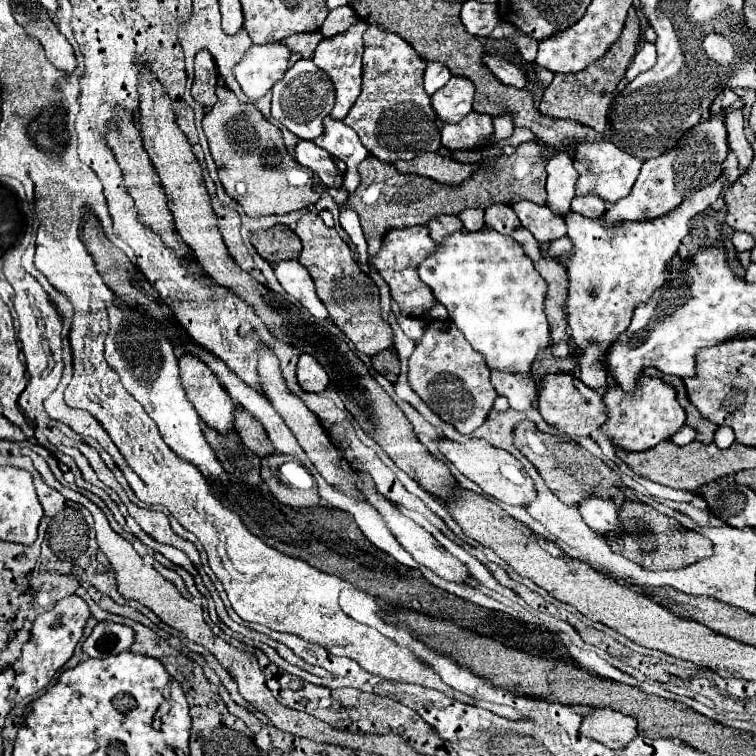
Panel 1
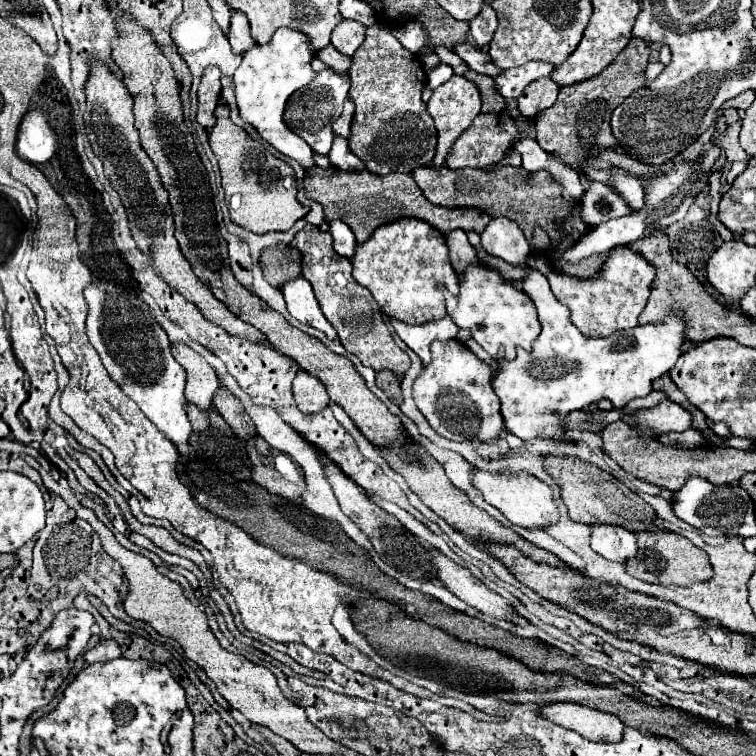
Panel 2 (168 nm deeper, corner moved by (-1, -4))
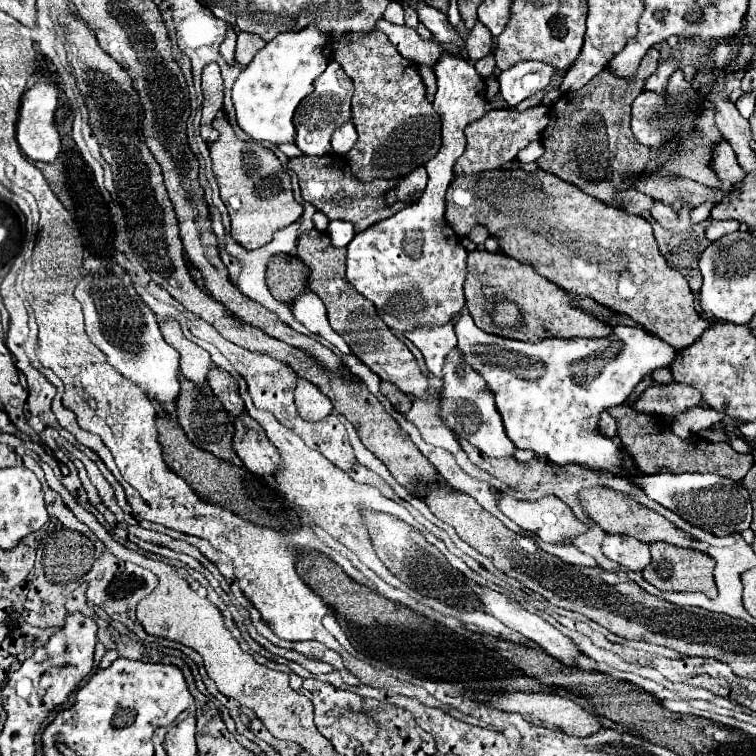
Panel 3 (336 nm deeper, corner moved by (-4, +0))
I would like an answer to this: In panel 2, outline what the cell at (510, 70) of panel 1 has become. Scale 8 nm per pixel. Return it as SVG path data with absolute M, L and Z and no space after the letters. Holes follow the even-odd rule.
M462 43L462 45L456 45L454 51L468 63L470 69L474 69L476 73L484 73L484 75L490 75L490 77L498 77L502 75L502 69L498 69L490 55L484 53L482 49L476 49L472 43Z

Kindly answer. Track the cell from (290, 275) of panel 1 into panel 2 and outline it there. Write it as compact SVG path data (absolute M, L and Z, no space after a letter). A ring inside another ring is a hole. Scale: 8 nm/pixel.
M296 277L292 281L286 281L282 285L282 293L286 299L286 307L288 313L292 317L296 317L298 321L316 327L318 331L324 331L328 335L328 339L336 339L336 331L330 325L330 321L324 317L324 313L320 311L320 305L316 303L312 285L304 279L304 277Z

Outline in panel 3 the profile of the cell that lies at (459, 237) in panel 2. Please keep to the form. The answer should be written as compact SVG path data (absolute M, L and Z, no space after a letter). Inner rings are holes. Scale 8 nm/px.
M471 251L467 257L467 281L465 281L465 299L467 309L483 331L507 337L507 339L519 339L519 341L541 341L547 337L587 337L587 339L601 339L613 333L613 327L591 313L585 313L581 307L577 307L569 295L555 283L547 281L543 275L539 275L531 265L521 263L517 259L511 259L503 253L489 253L489 251ZM493 294L495 300L509 299L517 305L519 313L523 315L523 323L519 327L497 327L491 319L491 315L481 311L481 305L485 303L487 295Z

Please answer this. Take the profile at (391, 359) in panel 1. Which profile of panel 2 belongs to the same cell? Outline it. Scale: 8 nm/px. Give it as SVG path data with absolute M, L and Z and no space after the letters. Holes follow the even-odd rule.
M380 369L376 373L376 385L386 393L386 397L394 403L402 401L402 393L400 393L400 379L396 377L396 373L388 371L388 369Z

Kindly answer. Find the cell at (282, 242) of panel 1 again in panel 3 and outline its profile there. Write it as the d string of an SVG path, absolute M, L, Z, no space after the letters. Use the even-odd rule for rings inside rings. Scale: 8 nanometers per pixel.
M275 255L267 267L267 285L271 295L291 305L307 287L309 269L301 259L291 255Z

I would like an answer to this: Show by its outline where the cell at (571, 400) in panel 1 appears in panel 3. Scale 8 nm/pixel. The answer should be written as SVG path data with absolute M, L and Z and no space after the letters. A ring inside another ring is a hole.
M669 383L646 389L633 407L653 415L675 417L697 405L701 405L701 393L695 387L685 383Z

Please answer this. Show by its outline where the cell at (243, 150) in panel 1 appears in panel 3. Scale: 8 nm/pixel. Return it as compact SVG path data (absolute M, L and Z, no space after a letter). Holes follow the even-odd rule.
M219 111L219 115L215 117L213 127L221 135L219 141L209 145L211 161L213 161L213 173L217 177L221 201L229 209L229 197L235 195L235 197L241 199L241 209L239 211L229 209L231 237L245 249L263 247L271 241L271 237L277 229L283 229L283 227L295 223L301 217L303 205L299 205L293 199L291 179L283 171L283 167L281 167L279 159L273 155L273 151L269 151L263 145L251 143L251 141L241 141L233 133L233 127L229 125L223 111Z

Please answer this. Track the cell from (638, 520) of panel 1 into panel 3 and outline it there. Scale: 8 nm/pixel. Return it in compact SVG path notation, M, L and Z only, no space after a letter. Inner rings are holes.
M653 543L651 545L651 557L653 561L645 567L643 577L651 585L655 585L659 591L679 591L679 593L705 593L707 597L715 599L717 597L717 587L713 581L713 567L715 561L701 553L701 551L683 551L679 547L671 547L669 543Z

